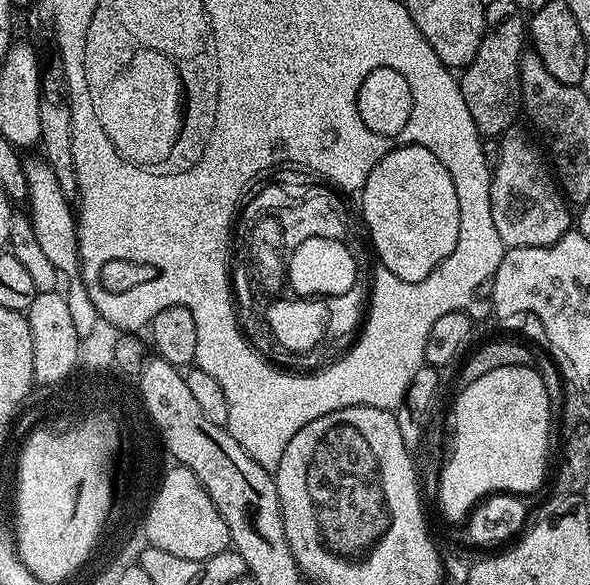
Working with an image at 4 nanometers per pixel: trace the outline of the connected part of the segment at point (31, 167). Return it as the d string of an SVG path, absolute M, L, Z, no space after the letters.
M40 156L23 161L30 204L30 224L34 240L47 262L58 271L75 277L79 273L80 250L77 248L77 217L73 205L64 197L58 180L47 161Z

